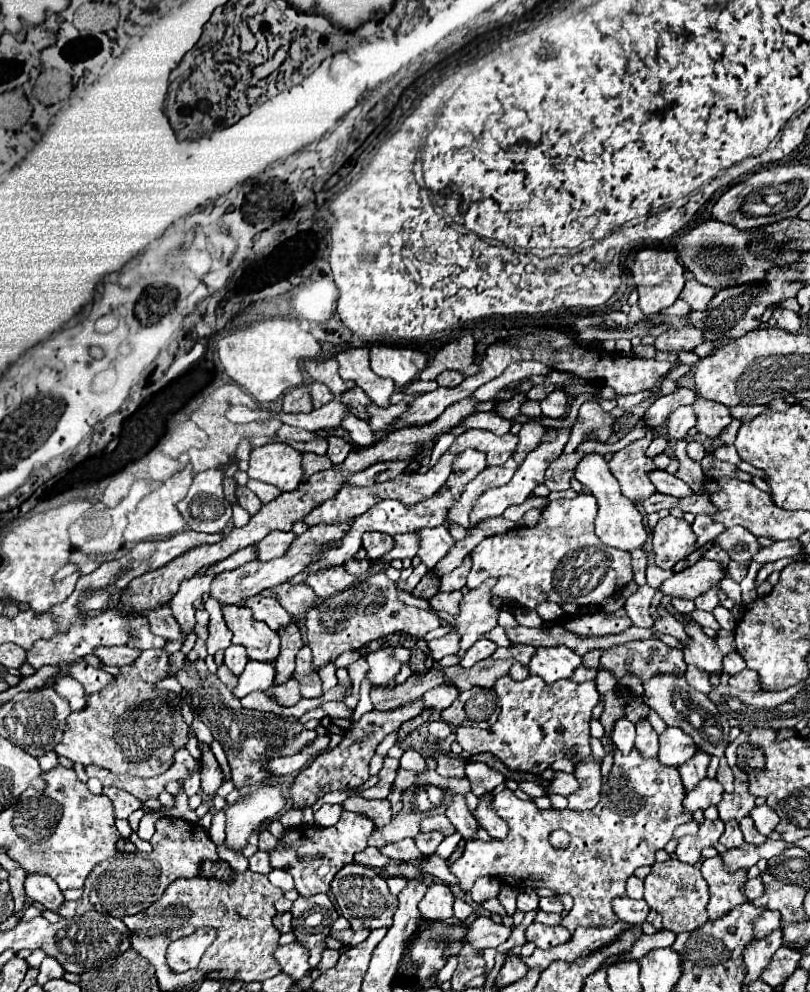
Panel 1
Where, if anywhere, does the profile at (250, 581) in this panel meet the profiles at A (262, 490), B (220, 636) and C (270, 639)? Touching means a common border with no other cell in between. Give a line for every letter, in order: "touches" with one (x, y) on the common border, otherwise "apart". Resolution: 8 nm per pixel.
A: apart
B: touches (216, 598)
C: touches (232, 604)

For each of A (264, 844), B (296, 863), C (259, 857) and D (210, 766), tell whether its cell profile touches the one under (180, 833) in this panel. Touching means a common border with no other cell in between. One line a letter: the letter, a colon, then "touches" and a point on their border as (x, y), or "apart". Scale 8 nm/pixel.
A: apart
B: apart
C: apart
D: apart

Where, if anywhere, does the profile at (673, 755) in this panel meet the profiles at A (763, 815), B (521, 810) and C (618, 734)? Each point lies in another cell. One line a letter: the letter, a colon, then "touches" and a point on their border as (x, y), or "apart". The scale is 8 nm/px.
A: apart
B: touches (665, 764)
C: apart

